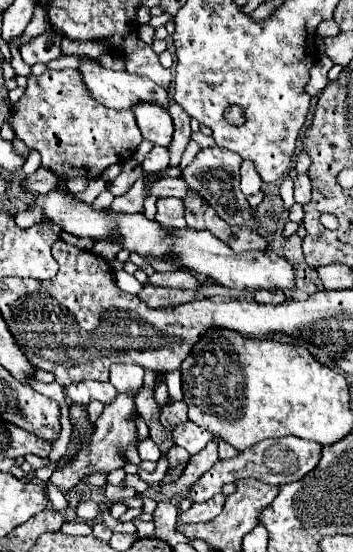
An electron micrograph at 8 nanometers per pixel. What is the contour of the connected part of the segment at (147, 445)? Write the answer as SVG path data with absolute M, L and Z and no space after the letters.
M144 438L144 440L138 444L138 454L140 454L140 460L158 462L158 458L160 458L160 450L158 450L158 446L152 442L152 438Z

